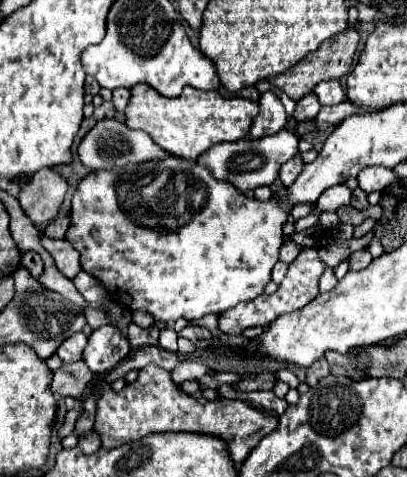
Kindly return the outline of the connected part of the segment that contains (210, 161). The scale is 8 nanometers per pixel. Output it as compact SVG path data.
M282 129L276 135L260 137L260 139L240 139L236 143L220 143L218 147L208 149L204 155L200 155L198 163L208 167L212 171L212 177L232 183L240 193L252 191L260 185L272 185L278 177L278 171L282 163L286 163L290 157L298 153L298 137L292 131Z

